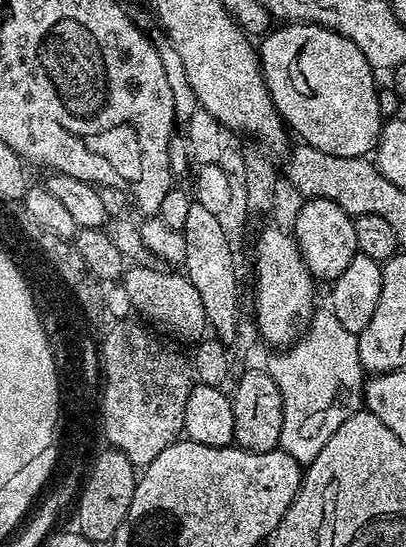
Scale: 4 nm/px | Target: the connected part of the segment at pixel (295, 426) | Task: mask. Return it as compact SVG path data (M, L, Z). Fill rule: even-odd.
M330 310L317 311L299 340L273 354L266 369L282 392L284 423L279 449L307 464L347 418L362 409L366 371L358 356L358 336L342 327Z

